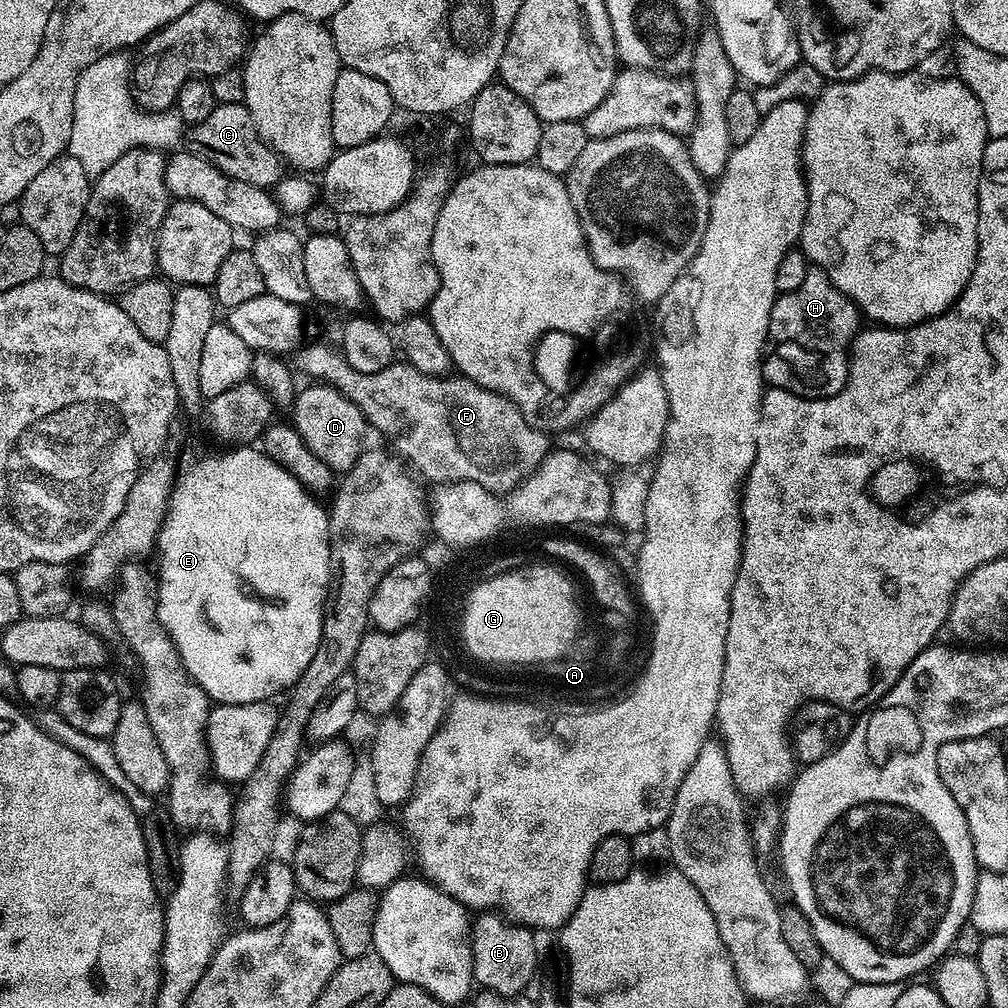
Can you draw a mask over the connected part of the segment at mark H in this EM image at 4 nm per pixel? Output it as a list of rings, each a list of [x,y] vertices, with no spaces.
[[[815,266],[809,267],[805,280],[802,281],[802,286],[798,286],[798,290],[790,290],[777,295],[776,300],[772,303],[770,310],[770,322],[768,323],[768,339],[764,342],[764,355],[760,366],[760,373],[764,375],[765,385],[773,388],[781,388],[787,392],[793,392],[805,398],[815,398],[818,396],[836,396],[844,388],[844,384],[848,381],[848,358],[850,355],[850,345],[855,338],[857,332],[861,331],[862,313],[843,292],[839,292],[830,282],[828,275],[821,268]]]

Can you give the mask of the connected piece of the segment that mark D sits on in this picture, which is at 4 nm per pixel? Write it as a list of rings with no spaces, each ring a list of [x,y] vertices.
[[[323,382],[309,383],[309,388],[301,387],[296,394],[296,401],[290,409],[290,423],[298,430],[302,442],[330,466],[333,474],[349,472],[359,458],[364,444],[364,428],[366,421],[362,410],[350,402],[338,389]]]

